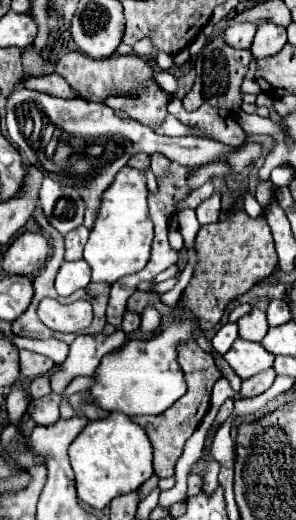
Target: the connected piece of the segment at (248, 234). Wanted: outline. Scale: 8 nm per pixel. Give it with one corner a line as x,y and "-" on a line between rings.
235,208
229,216
221,218
215,224
201,226
197,240
195,240
195,248
199,252
199,264
175,308
163,304
159,292
139,292
137,290
127,300
127,310
141,314
145,308
151,306
159,314
173,314
173,316
189,314
189,316
197,318
197,324
201,326
201,330
211,330
221,320
221,316
231,300
245,294
263,276
269,276
269,272
273,272
277,266
277,252
275,252
273,236
271,236
265,216
253,220
247,216
247,212
243,208

